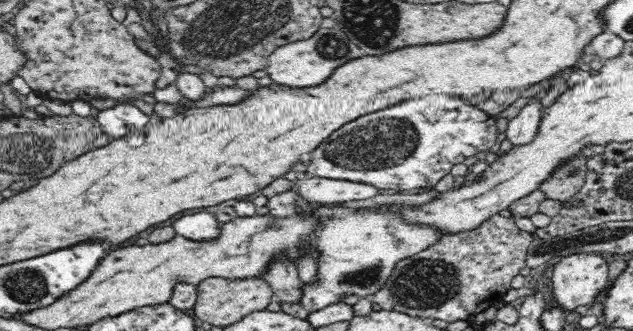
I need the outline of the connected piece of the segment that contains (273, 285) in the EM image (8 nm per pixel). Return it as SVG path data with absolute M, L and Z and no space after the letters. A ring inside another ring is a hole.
M278 255L272 265L268 265L268 271L262 275L262 279L284 303L296 303L302 296L302 281L296 265L292 265L292 261L288 261L284 255Z

